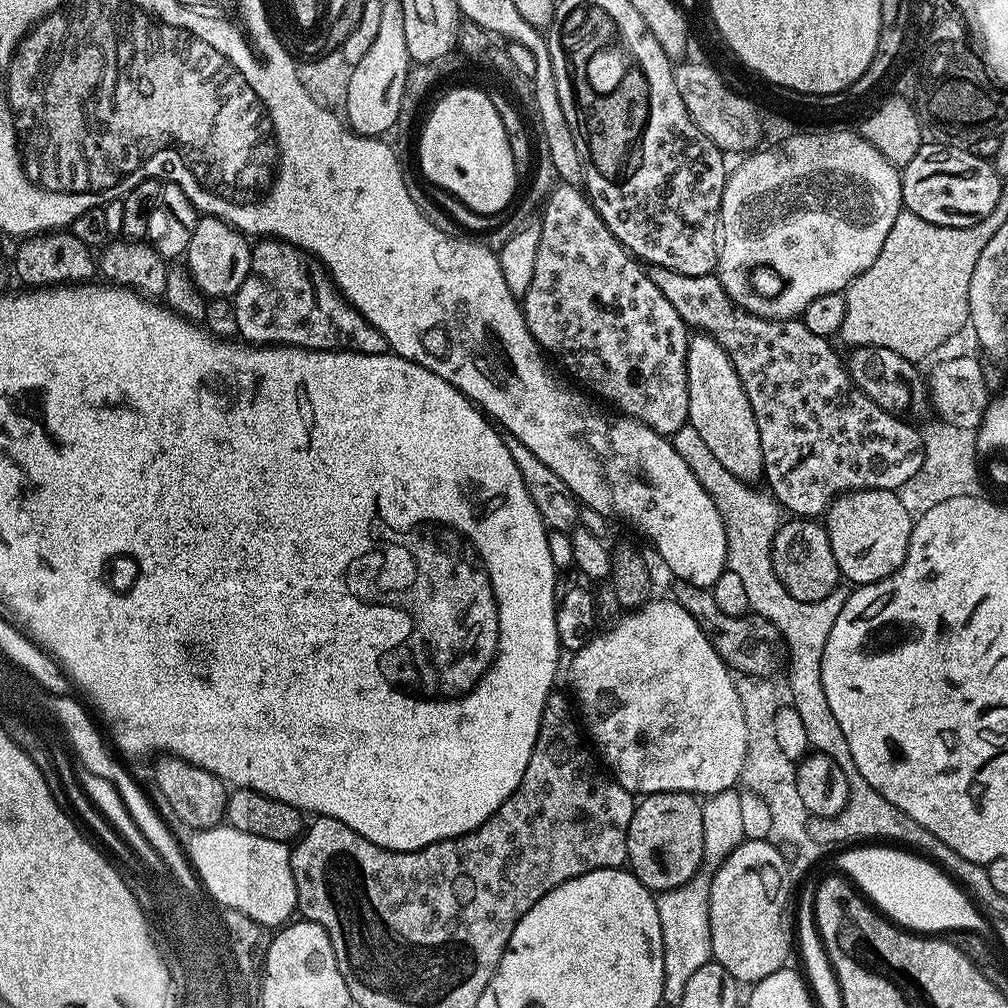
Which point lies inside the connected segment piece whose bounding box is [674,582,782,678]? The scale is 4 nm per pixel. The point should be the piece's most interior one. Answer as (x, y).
(750, 646)

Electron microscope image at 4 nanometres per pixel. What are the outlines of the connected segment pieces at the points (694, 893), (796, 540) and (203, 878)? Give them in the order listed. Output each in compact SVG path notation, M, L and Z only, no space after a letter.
M703 878L691 880L681 888L662 892L656 896L658 922L662 922L664 947L664 999L665 1005L679 1006L686 982L694 973L712 960L710 918L708 917L708 885Z
M792 518L781 523L772 539L772 565L778 578L798 602L818 602L836 591L842 577L834 550L830 548L827 527L812 518Z
M229 826L202 828L189 836L192 837L188 844L186 840L186 855L202 888L204 884L219 907L242 910L250 918L264 920L264 925L271 930L293 919L297 911L296 887L287 843L243 833Z

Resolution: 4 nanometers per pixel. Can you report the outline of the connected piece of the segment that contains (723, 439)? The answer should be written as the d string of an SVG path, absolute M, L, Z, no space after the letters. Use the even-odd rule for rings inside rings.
M700 330L695 334L689 335L688 338L688 365L686 366L686 374L688 375L688 424L698 432L698 436L706 442L707 449L722 462L722 466L730 473L736 475L740 479L752 480L755 475L758 476L763 473L764 463L762 462L762 442L758 438L758 422L754 422L754 410L750 410L750 398L746 396L746 390L742 384L742 378L738 376L738 370L735 369L734 362L728 356L728 351L724 349L723 345L717 342L714 337L707 332Z

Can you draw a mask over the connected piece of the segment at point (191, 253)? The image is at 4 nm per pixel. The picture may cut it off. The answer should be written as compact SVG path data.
M201 215L197 219L194 238L190 238L190 246L186 253L186 267L196 287L204 293L205 297L235 297L242 282L246 282L251 261L252 248L249 237L245 233L236 231L232 225L219 220L216 216Z

